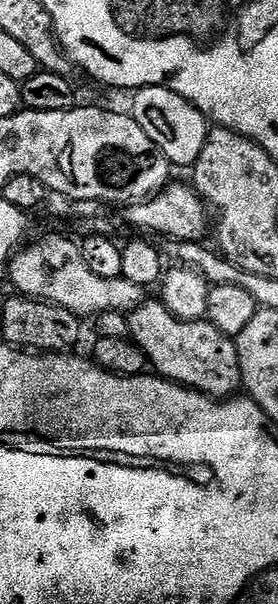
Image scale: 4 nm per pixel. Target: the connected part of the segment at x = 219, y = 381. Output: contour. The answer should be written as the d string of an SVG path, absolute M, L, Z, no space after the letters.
M149 297L144 303L137 304L127 315L129 333L134 343L145 354L148 366L162 379L169 379L173 383L180 383L183 387L192 387L202 395L210 396L218 401L232 396L236 387L242 386L241 366L236 342L230 336L223 334L215 325L205 319L180 319L169 312L161 304L160 298Z

